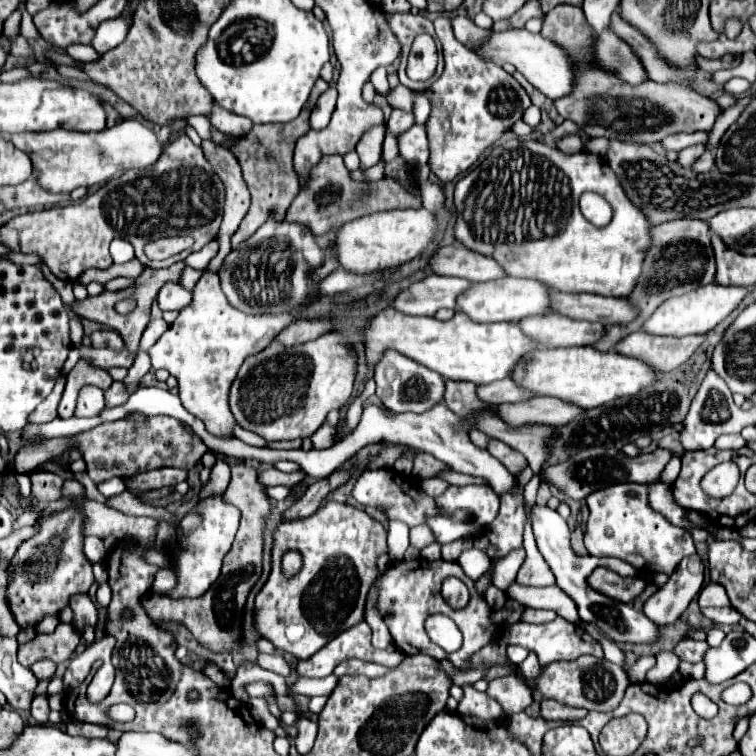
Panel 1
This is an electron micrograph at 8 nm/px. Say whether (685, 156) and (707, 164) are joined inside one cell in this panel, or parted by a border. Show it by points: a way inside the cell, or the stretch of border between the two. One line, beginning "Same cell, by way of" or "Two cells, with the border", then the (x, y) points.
Two cells, with the border (690, 169), (690, 167), (695, 163), (695, 160), (699, 159), (706, 152), (706, 149)

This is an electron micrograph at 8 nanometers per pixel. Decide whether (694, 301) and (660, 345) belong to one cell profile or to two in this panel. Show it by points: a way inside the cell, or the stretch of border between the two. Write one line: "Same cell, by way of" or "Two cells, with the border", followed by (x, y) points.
Two cells, with the border (642, 329), (645, 332), (648, 332), (649, 334), (655, 336), (683, 337), (703, 334), (708, 335)

